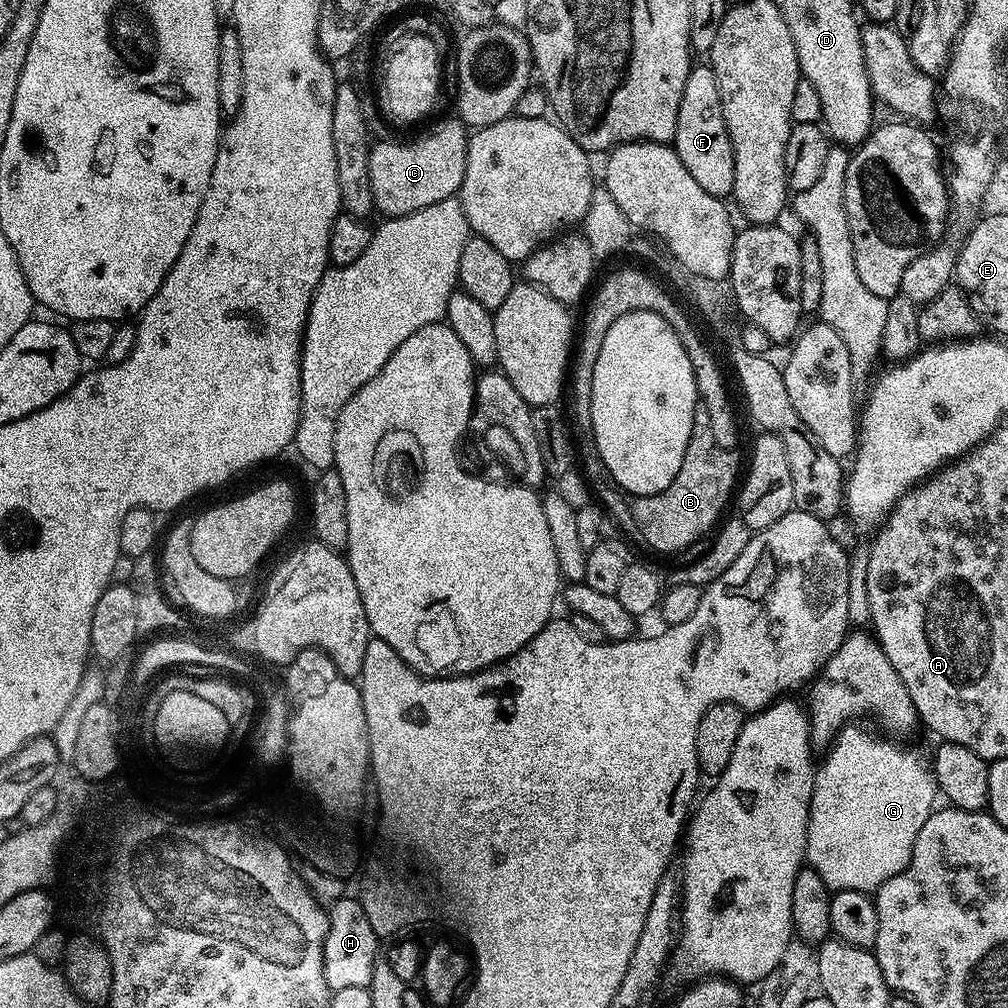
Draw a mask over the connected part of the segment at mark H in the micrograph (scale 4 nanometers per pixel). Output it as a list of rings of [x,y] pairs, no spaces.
[[[343,898],[331,906],[324,939],[324,973],[329,989],[337,992],[349,986],[368,987],[374,974],[374,962],[378,959],[379,943],[381,941],[374,926],[370,926],[370,918],[366,918],[366,910],[359,899]]]

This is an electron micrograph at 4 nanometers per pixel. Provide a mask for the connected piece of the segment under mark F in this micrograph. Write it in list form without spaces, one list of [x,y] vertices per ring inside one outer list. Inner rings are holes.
[[[710,66],[693,67],[682,90],[682,102],[678,102],[678,126],[671,143],[676,149],[682,166],[690,170],[694,182],[706,190],[706,194],[728,198],[734,186],[734,150],[730,134],[726,130],[726,118],[722,114],[722,98],[718,90],[718,78]]]

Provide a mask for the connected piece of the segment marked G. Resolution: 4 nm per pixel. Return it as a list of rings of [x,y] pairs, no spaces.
[[[853,722],[841,728],[827,749],[828,757],[819,761],[808,807],[806,860],[832,892],[858,890],[872,894],[887,880],[894,878],[894,874],[906,870],[914,854],[918,830],[926,826],[926,818],[930,818],[937,807],[938,789],[925,757],[923,760],[914,749],[900,749],[892,741],[895,739],[875,736],[860,726]]]

